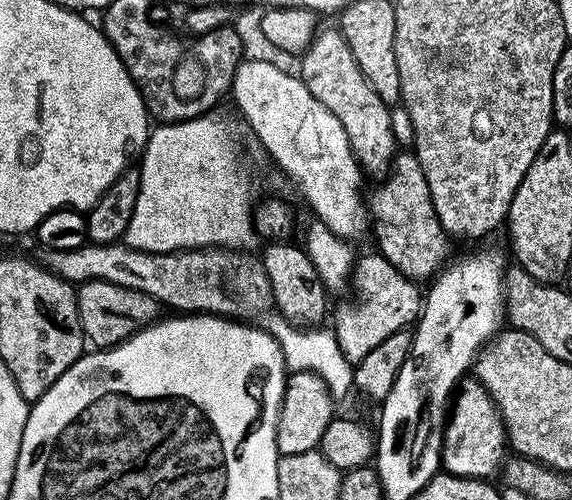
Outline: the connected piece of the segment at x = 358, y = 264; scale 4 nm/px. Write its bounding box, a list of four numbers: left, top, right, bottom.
[335,253,423,365]

